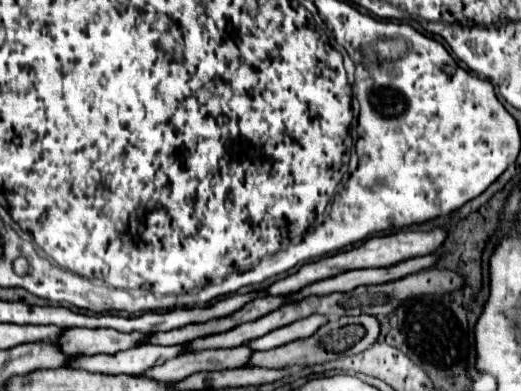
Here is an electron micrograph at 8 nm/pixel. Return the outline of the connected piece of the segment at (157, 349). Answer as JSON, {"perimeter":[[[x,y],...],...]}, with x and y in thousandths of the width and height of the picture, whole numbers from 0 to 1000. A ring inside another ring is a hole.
{"perimeter":[[[271,880],[267,890],[251,890],[251,900],[221,900],[221,910],[182,905],[182,910],[152,910],[152,931],[136,931],[136,941],[159,941],[171,951],[202,951],[202,957],[271,957],[294,936],[313,931],[324,916],[347,905],[347,885],[294,885]]]}

